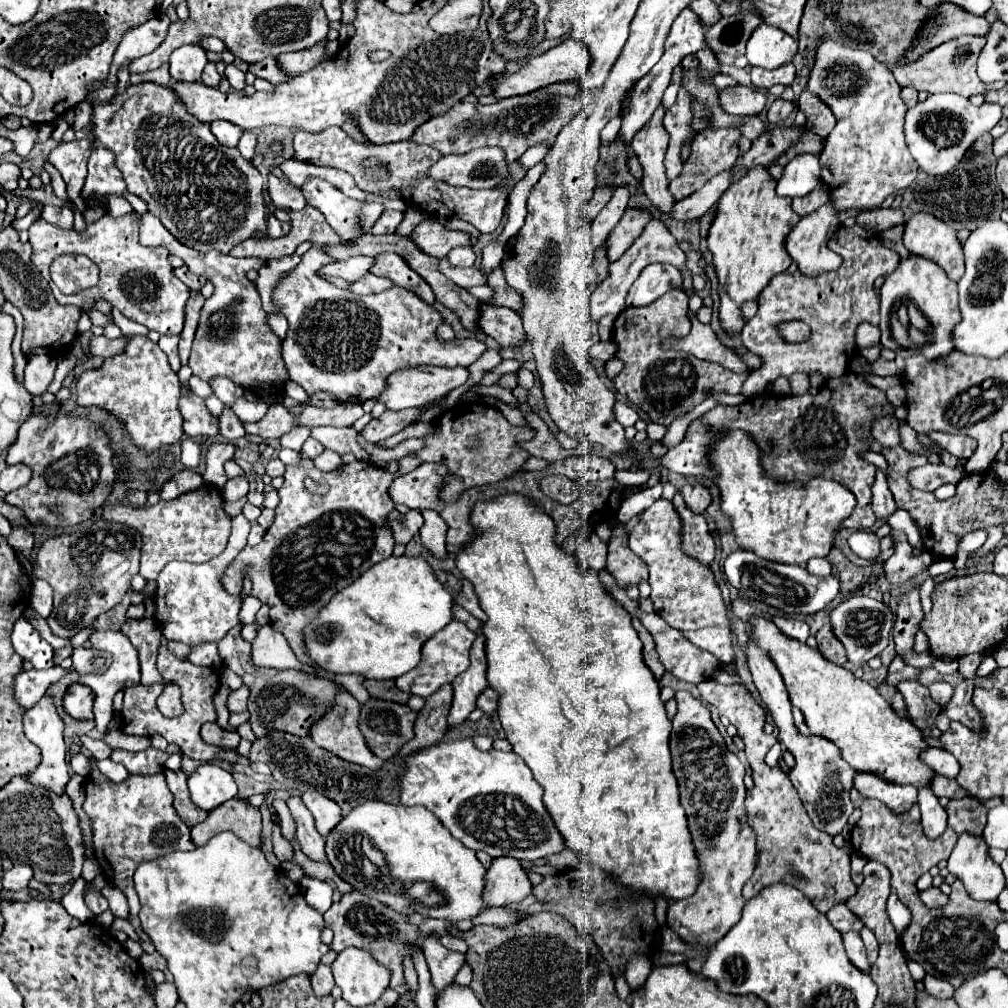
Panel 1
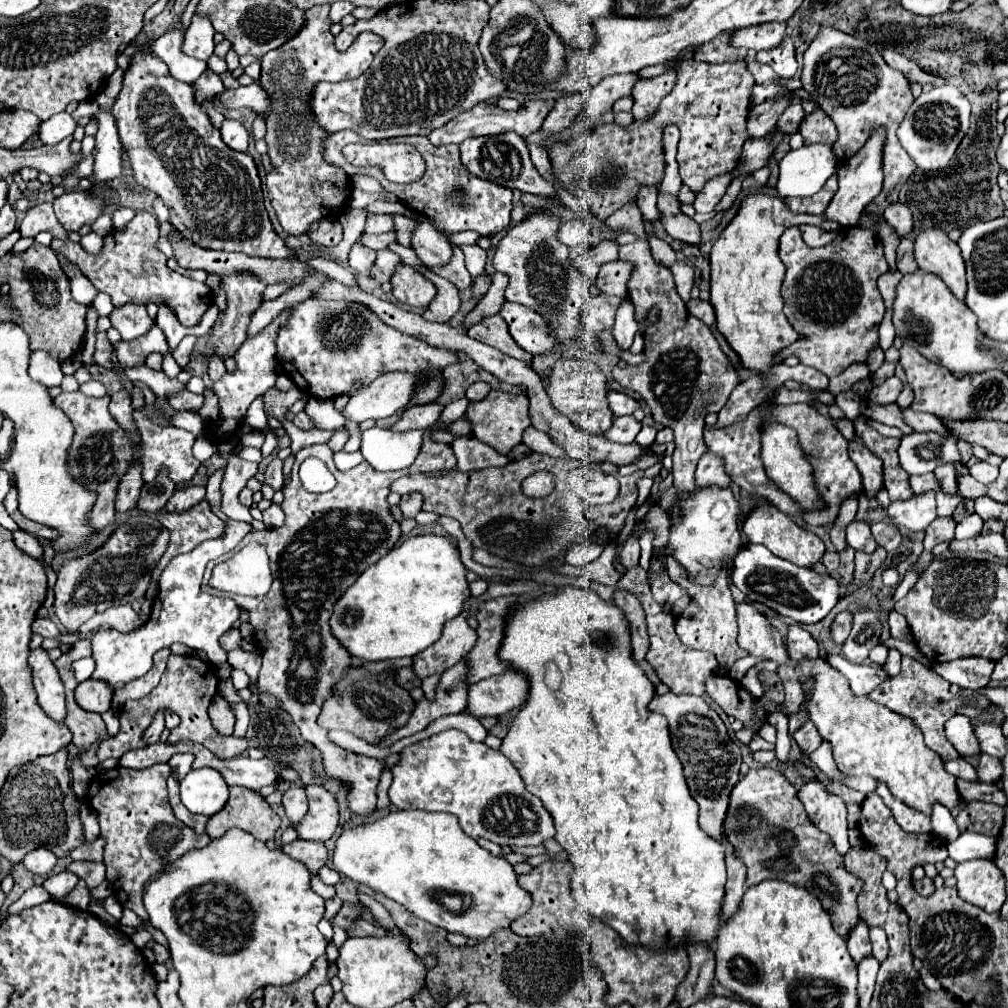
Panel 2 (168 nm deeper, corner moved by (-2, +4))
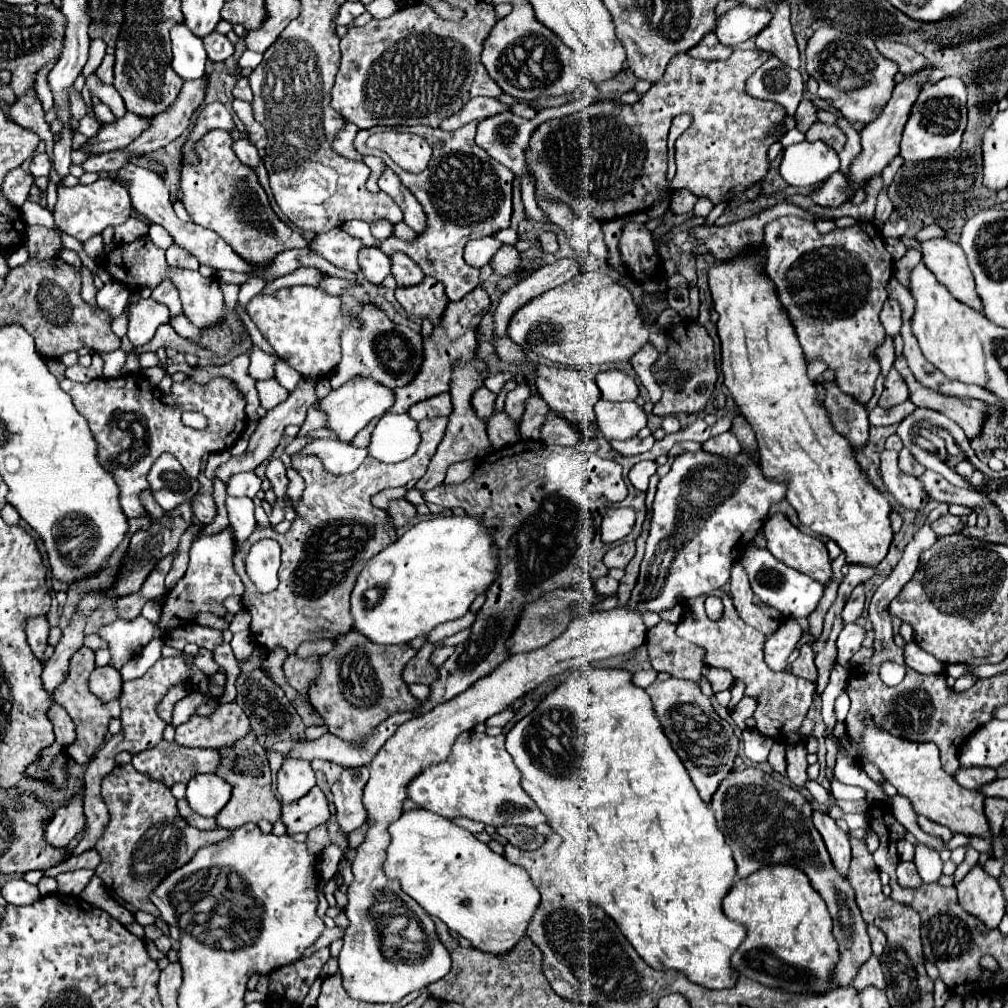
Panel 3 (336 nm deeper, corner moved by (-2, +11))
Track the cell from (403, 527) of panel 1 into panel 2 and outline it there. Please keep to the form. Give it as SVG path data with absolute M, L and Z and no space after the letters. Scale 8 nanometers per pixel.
M418 492L416 494L406 494L406 496L402 496L398 506L400 506L404 518L414 518L422 510L422 494L418 494Z

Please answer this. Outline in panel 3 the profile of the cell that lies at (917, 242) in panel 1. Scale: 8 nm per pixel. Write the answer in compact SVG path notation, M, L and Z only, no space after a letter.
M940 237L922 243L922 255L926 267L934 277L950 291L950 295L968 307L982 311L982 301L978 299L974 275L966 263L966 255L960 245Z

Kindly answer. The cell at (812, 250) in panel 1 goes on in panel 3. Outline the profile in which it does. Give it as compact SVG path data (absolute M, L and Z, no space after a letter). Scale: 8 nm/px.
M928 63L922 71L918 71L914 75L908 75L904 81L900 81L892 91L892 97L886 103L884 113L878 119L874 119L872 123L868 123L864 127L864 131L860 133L860 137L862 137L862 153L858 155L858 159L850 167L850 187L852 189L864 187L876 173L882 173L882 169L900 153L902 127L906 125L906 119L910 117L910 105L914 105L914 99L918 99L920 91L928 85L930 69L932 69L932 65Z

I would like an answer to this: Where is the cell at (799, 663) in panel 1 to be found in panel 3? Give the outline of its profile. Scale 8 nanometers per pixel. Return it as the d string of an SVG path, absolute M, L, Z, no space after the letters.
M874 721L866 723L866 731L864 731L860 743L852 741L848 735L844 735L840 743L846 747L850 759L858 759L858 755L860 755L860 757L866 757L868 761L872 761L882 771L886 781L892 783L902 797L910 799L910 803L918 815L924 815L930 821L948 827L952 833L962 833L966 837L982 837L982 839L992 837L988 819L984 815L986 795L982 795L980 791L970 791L970 789L962 787L954 777L950 777L940 765L936 745L910 743L910 741L898 739L898 737L890 735L888 731L878 729L874 725Z

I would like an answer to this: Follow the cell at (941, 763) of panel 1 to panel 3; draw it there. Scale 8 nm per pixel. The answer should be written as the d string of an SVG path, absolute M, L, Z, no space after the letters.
M978 767L958 769L958 773L954 775L954 779L956 779L962 787L968 787L968 789L974 789L974 791L980 791L982 785L992 783L996 777L998 777L998 775L996 775L994 769L978 769Z

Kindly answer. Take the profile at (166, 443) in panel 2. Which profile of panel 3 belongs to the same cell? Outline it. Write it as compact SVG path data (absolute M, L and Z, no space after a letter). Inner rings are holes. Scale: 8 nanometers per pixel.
M142 373L118 375L114 379L94 379L90 383L64 379L60 387L72 397L74 407L88 421L90 431L98 441L98 459L114 473L114 479L120 485L120 505L128 517L148 515L140 501L140 493L150 489L148 471L158 455L174 455L190 477L198 477L202 455L230 449L242 437L246 427L246 401L236 391L234 381L226 377L216 377L206 385L200 385L192 375L188 375L184 381L174 383L170 393L162 393ZM184 411L204 413L208 417L208 427L202 431L186 427L180 421Z

